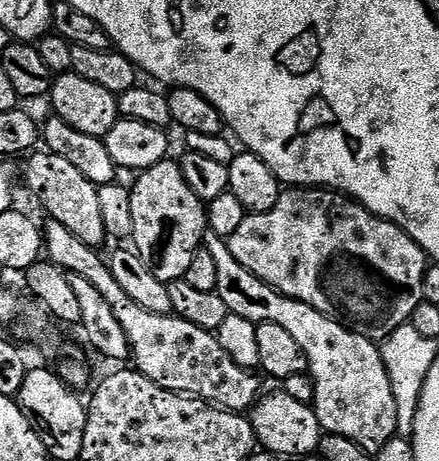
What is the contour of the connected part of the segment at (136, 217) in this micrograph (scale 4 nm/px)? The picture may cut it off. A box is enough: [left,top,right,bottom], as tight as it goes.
[131,158,207,285]

